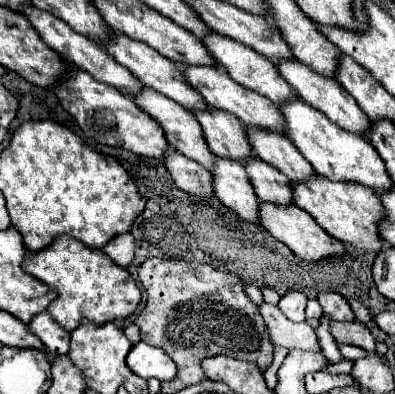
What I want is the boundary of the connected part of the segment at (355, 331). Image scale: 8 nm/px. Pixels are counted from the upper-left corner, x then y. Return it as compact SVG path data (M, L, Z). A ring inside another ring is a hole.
M332 321L330 325L330 333L336 339L336 343L346 343L346 345L356 345L362 347L366 351L374 351L374 337L370 333L370 329L358 321L352 323L342 323L342 321Z

